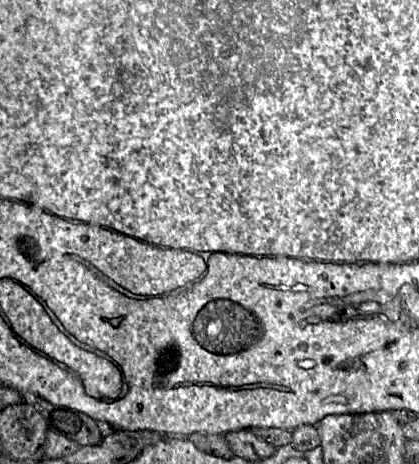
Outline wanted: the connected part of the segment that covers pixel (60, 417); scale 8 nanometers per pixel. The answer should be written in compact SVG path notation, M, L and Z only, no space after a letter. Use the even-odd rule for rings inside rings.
M30 398L43 416L47 430L78 443L81 447L100 444L103 436L97 422L87 414L44 398Z

